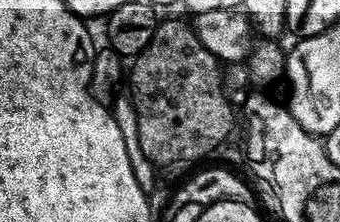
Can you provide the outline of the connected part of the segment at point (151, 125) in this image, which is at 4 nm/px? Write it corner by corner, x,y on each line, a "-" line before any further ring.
164,18
153,41
132,63
129,92
135,103
141,147
156,168
195,163
230,137
231,103
223,92
224,68
220,59
201,45
190,22

